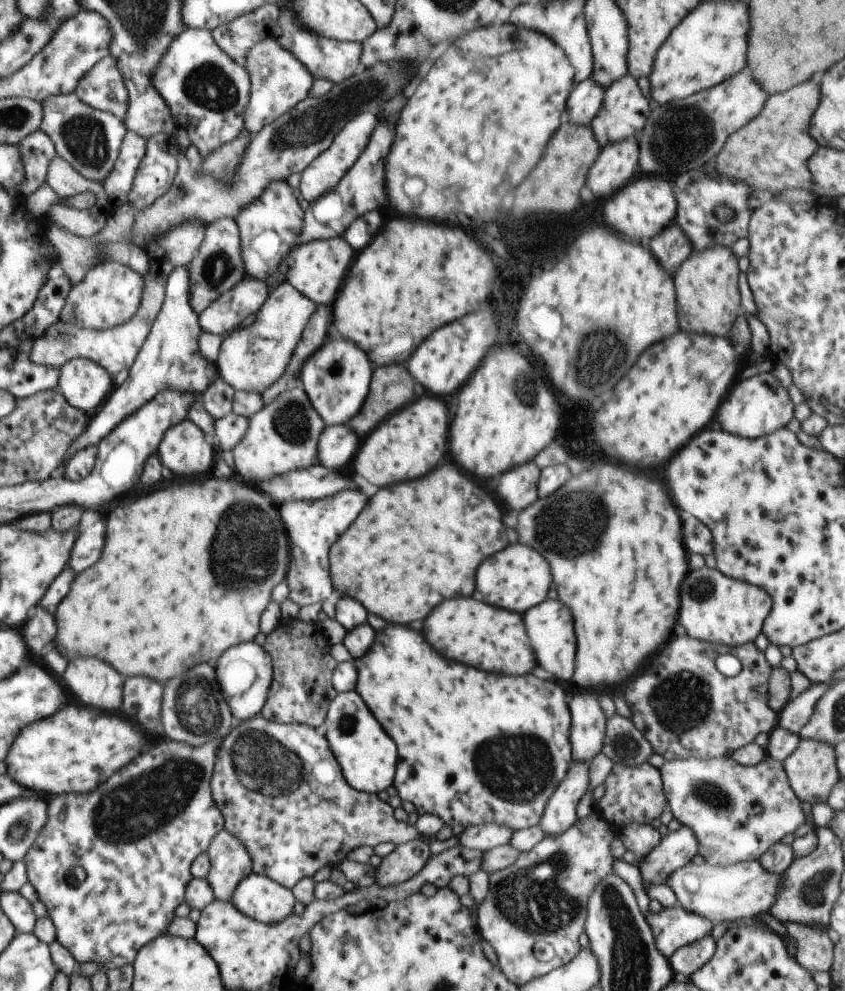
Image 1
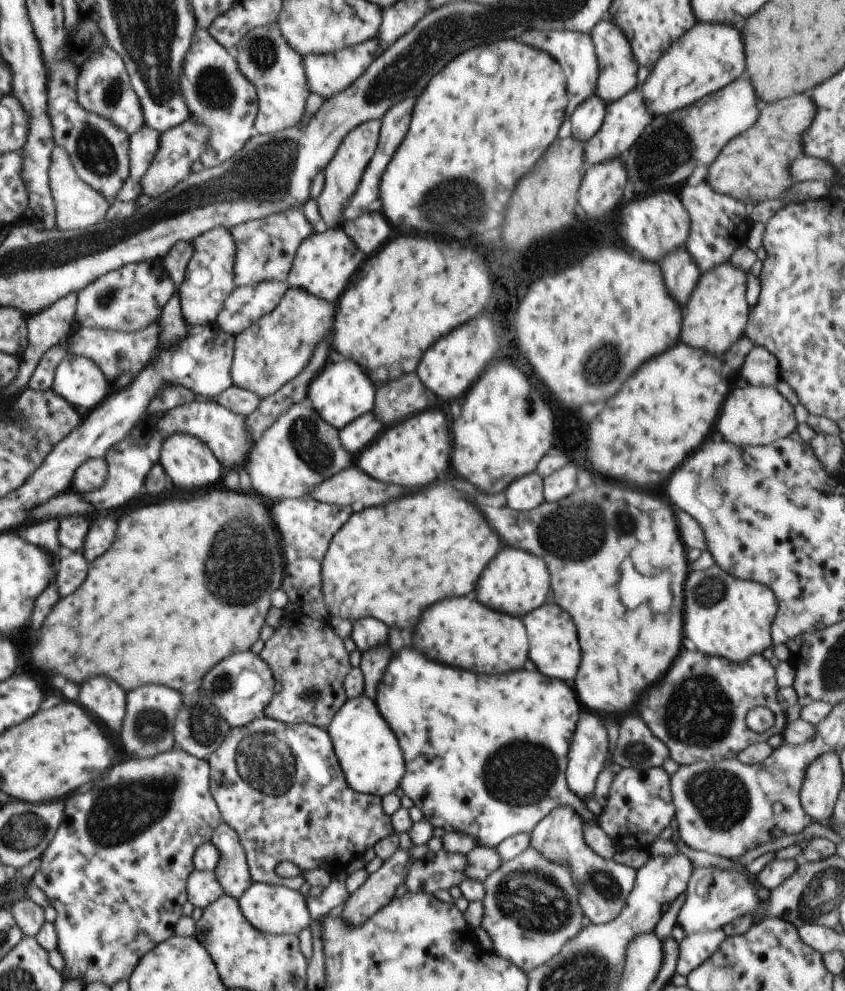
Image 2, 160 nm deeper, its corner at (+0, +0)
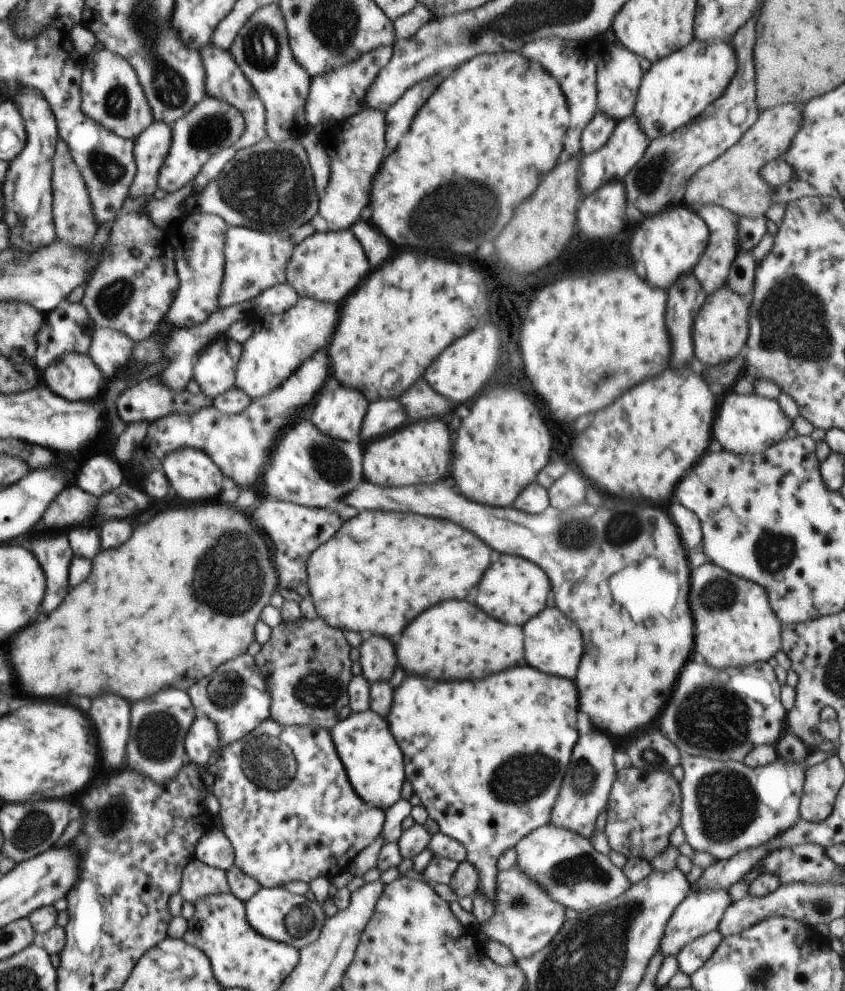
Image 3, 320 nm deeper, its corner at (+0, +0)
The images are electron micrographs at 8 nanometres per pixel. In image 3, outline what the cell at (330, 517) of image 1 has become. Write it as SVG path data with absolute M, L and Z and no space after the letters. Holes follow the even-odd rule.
M266 496L266 498L262 500L262 502L258 505L258 508L250 514L250 517L252 518L253 524L256 524L260 530L264 530L264 535L268 542L272 542L272 544L274 544L274 546L271 546L271 550L272 561L274 562L274 567L277 570L278 577L276 591L279 591L285 600L279 610L284 621L294 622L302 617L299 603L304 600L304 598L310 598L307 573L308 557L321 544L330 540L334 536L334 533L338 532L338 529L342 527L342 523L344 521L336 513L334 508L313 509L310 507L295 505L294 503L286 501L274 500L270 498L270 496Z

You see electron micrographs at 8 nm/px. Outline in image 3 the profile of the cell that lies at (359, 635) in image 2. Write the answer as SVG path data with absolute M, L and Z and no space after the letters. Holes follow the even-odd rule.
M367 634L358 650L361 674L369 684L392 678L398 662L395 646L390 640Z

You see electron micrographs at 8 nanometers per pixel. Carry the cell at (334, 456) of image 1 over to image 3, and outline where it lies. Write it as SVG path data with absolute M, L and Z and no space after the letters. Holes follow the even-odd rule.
M380 399L371 402L362 423L360 442L364 445L372 439L388 435L402 428L406 420L409 418L399 399Z

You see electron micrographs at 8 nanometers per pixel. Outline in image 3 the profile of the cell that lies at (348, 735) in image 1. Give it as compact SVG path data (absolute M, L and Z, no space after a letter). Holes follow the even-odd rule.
M370 710L351 712L330 729L330 734L352 788L365 803L385 811L402 799L402 784L406 780L405 756L385 718Z

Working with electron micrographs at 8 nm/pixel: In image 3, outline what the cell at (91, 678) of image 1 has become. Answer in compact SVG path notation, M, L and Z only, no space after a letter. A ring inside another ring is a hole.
M114 694L92 700L90 718L98 732L100 756L106 770L120 770L125 764L131 717L130 704Z

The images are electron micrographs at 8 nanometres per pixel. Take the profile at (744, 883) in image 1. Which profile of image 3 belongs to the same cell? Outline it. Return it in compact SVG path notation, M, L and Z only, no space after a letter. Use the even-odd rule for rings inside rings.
M716 889L694 892L691 890L691 893L674 909L672 916L666 922L659 944L659 951L664 959L666 956L676 957L686 945L690 945L709 932L716 931L724 912L731 904L728 891Z

